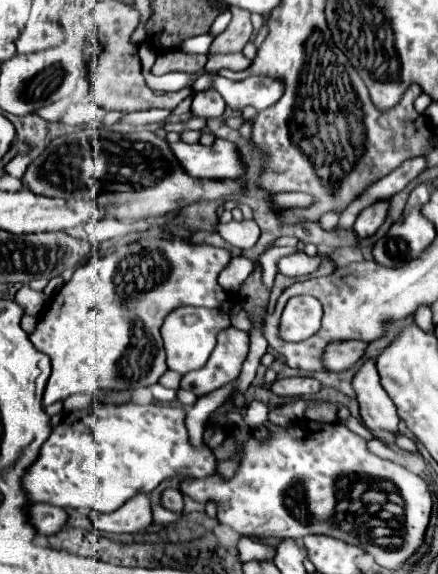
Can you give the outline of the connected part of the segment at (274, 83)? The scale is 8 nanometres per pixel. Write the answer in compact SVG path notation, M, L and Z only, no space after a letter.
M214 74L212 86L222 94L222 98L232 110L242 110L244 106L254 106L258 112L278 102L284 94L284 82L280 78L248 76L242 82L232 82Z

